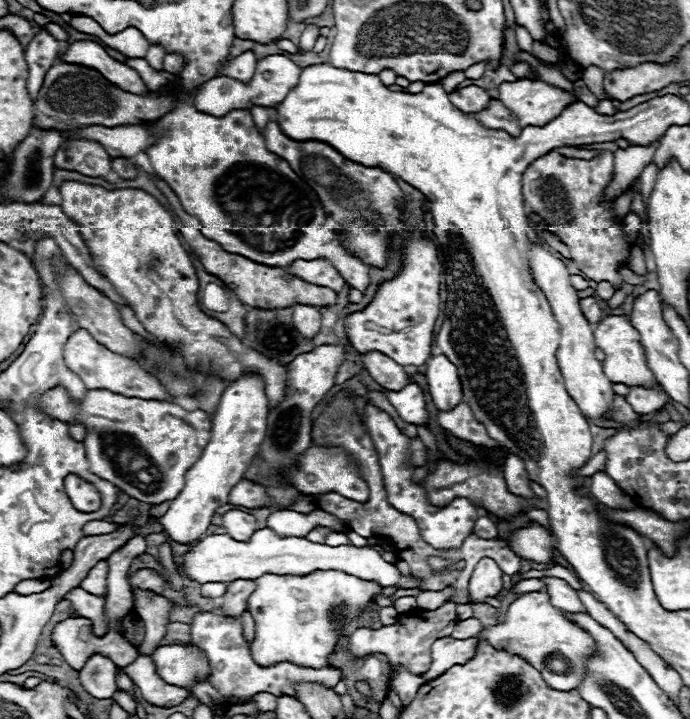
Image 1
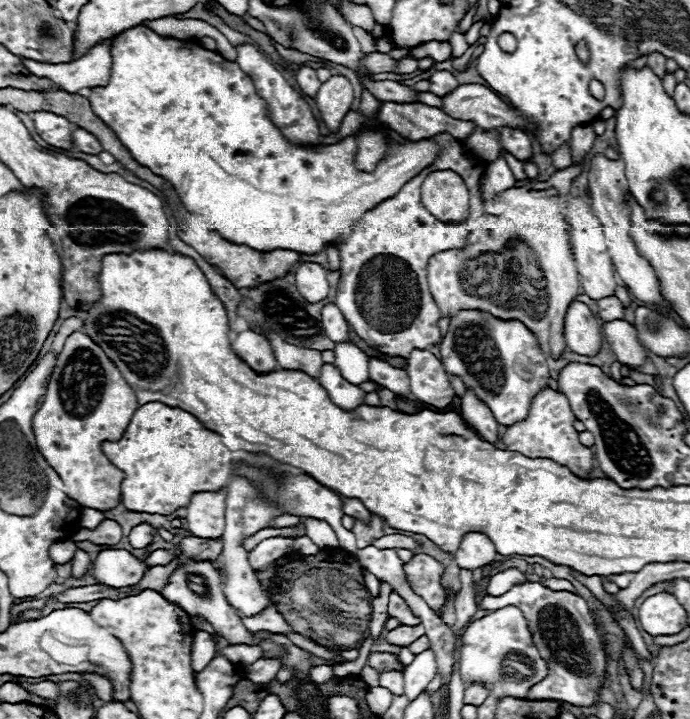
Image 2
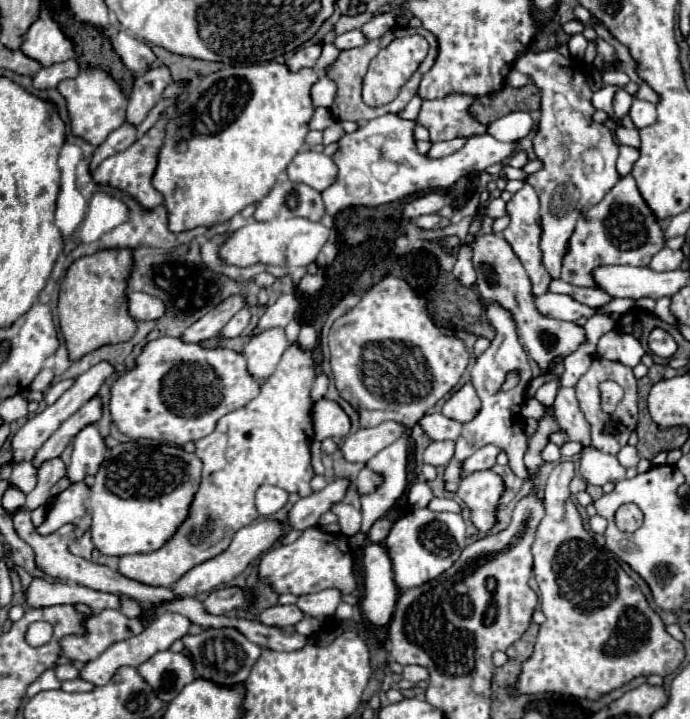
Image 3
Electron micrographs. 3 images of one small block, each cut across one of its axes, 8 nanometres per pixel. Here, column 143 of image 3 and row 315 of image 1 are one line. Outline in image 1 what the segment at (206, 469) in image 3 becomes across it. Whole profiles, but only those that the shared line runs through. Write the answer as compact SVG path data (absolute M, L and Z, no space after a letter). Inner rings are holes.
M530 246L530 266L534 272L534 280L536 284L542 288L552 314L556 316L558 324L560 324L560 348L558 348L558 364L560 364L560 372L564 376L564 384L568 394L576 400L580 412L588 418L588 420L608 420L608 412L612 410L612 382L606 378L602 362L596 360L594 350L596 350L596 342L594 342L594 332L590 322L584 318L580 304L578 304L578 292L572 288L570 284L570 274L564 266L562 260L554 258L544 246Z

